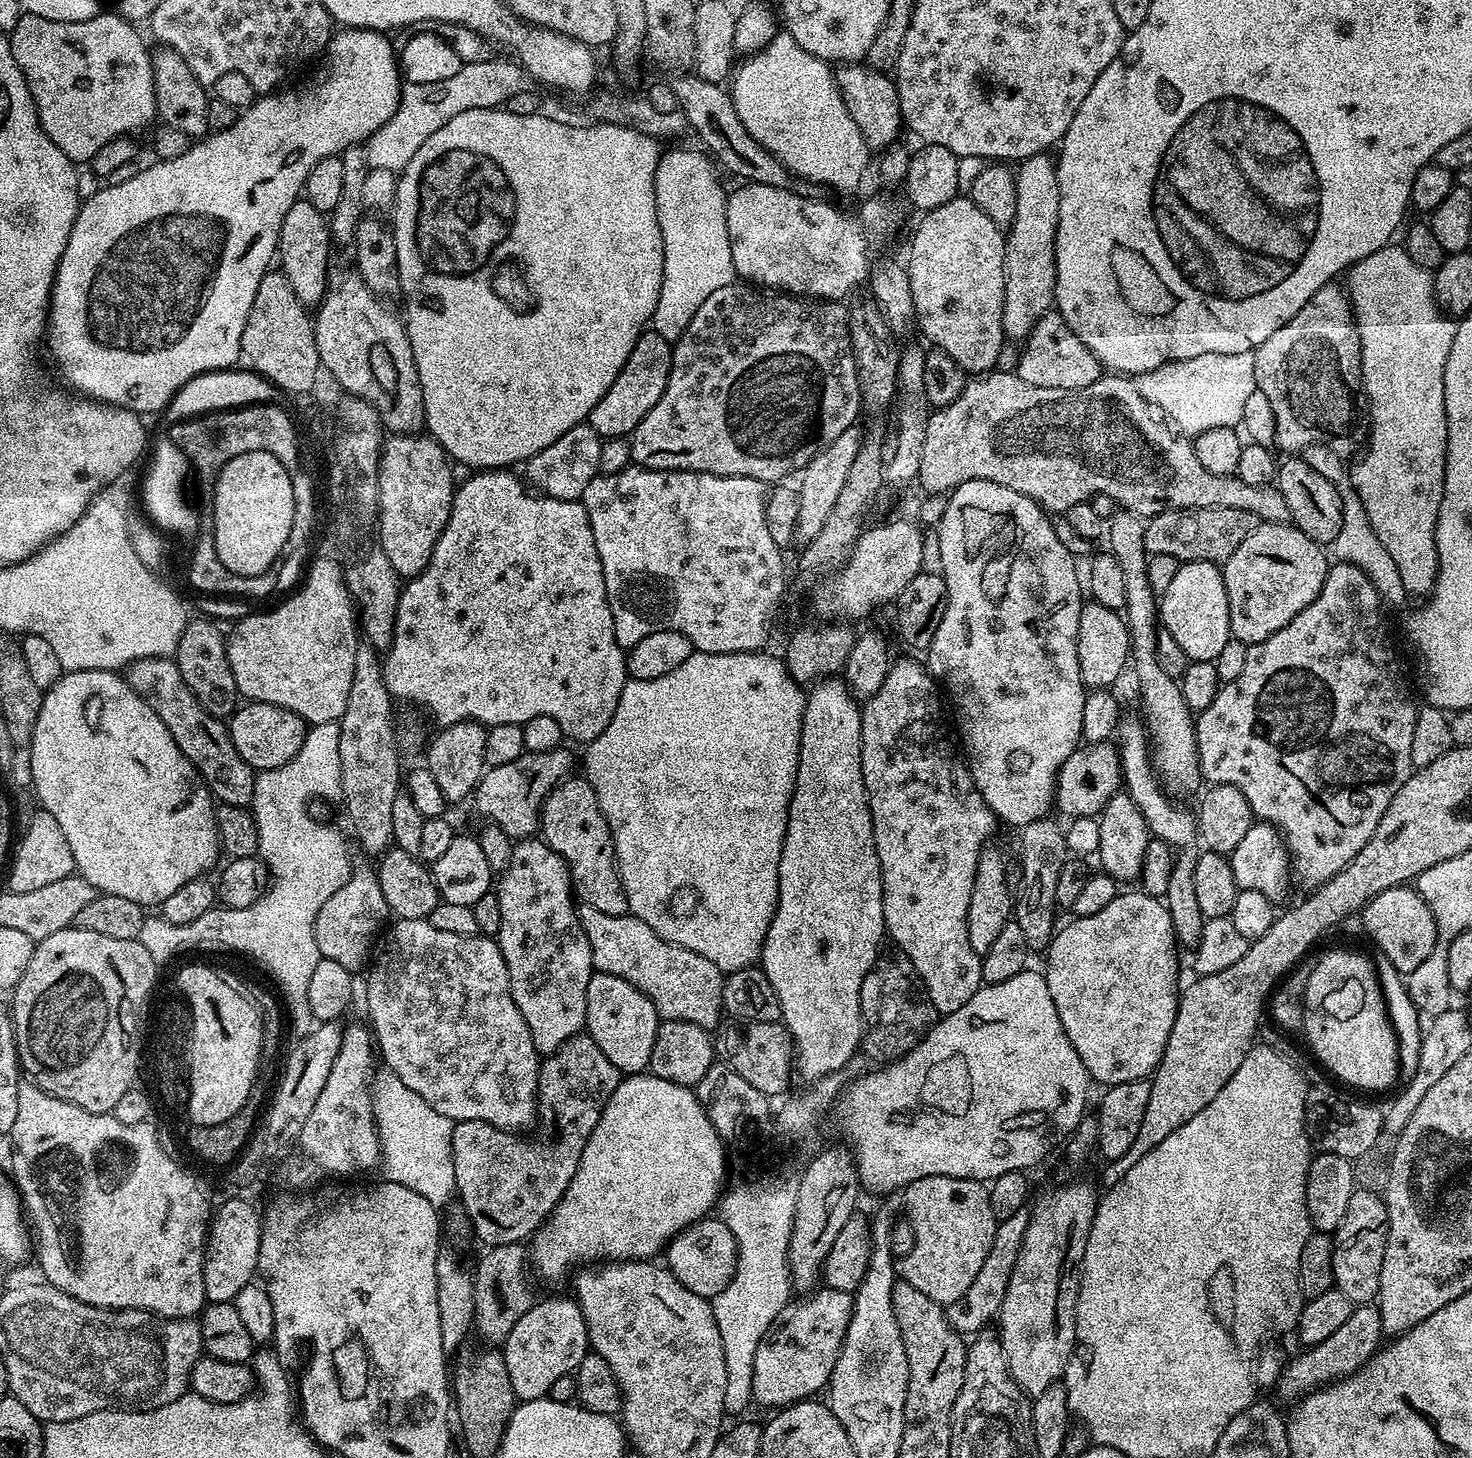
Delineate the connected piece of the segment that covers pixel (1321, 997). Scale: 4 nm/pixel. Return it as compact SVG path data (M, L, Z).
M1340 948L1320 956L1316 969L1310 975L1309 990L1304 995L1303 1034L1308 1035L1312 1052L1337 1076L1356 1088L1388 1088L1397 1083L1399 1050L1391 1018L1384 1003L1377 965L1372 965L1360 952Z

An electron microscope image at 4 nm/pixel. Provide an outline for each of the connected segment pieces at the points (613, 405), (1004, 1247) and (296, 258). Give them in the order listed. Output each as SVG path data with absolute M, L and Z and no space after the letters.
M646 330L640 335L634 350L630 350L630 358L626 358L626 366L622 366L618 378L614 378L614 386L606 390L602 402L598 402L598 406L594 406L592 411L590 423L601 438L631 437L642 418L646 418L646 414L654 410L670 378L672 349L673 345L666 338L662 338L662 334Z
M1015 1212L1003 1217L997 1223L994 1234L994 1246L990 1246L990 1254L986 1254L986 1262L982 1262L982 1270L978 1270L978 1278L970 1282L970 1290L958 1298L958 1302L947 1305L948 1320L953 1328L961 1334L980 1334L988 1323L995 1321L1000 1315L1000 1307L1006 1298L1006 1286L1010 1286L1010 1274L1014 1274L1014 1266L1018 1262L1018 1254L1022 1250L1022 1238L1026 1234L1029 1213Z
M306 198L298 199L286 213L280 231L278 260L285 264L286 275L292 281L292 288L299 294L305 306L319 305L329 287L328 251L334 247L330 220L323 212L319 212Z

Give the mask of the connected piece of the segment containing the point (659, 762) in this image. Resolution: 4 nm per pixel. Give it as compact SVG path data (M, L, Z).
M761 650L754 652L731 652L730 654L710 654L709 652L693 651L690 658L686 658L686 662L682 662L682 666L670 670L670 674L662 674L662 678L650 678L649 680L627 679L624 681L624 689L618 698L618 710L614 710L614 718L610 726L606 726L606 730L602 730L602 734L598 734L598 738L587 741L584 752L584 760L588 765L582 769L583 775L590 782L590 786L595 788L596 797L598 798L598 806L602 810L606 822L612 831L612 841L614 842L614 850L616 858L620 866L620 881L624 884L624 889L628 891L628 912L633 916L637 916L642 922L651 924L652 928L660 933L660 937L666 942L682 946L686 950L690 950L694 954L702 954L702 958L710 958L710 962L714 962L714 966L718 966L718 970L722 973L737 972L743 968L753 967L761 959L764 951L764 939L768 933L770 922L776 913L776 899L778 898L778 890L780 889L780 855L782 854L782 846L784 845L784 830L788 825L788 807L792 801L792 792L796 788L796 771L798 770L798 762L800 761L800 731L802 730L802 718L804 717L804 701L806 692L801 685L793 680L792 675L788 672L785 661L779 655L767 656L767 651Z

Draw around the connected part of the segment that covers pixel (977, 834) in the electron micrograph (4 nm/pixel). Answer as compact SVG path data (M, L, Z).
M900 660L891 665L886 674L886 682L882 682L882 690L865 701L860 713L862 722L862 774L864 785L868 790L868 805L872 807L872 833L876 842L876 853L880 858L880 869L884 871L884 923L889 937L896 939L896 944L908 955L910 963L916 967L918 975L924 979L923 991L928 993L928 1003L935 1006L937 1013L947 1014L966 1006L970 998L981 988L980 961L981 957L970 946L968 933L968 911L970 910L970 894L974 890L974 878L980 853L989 843L988 835L998 827L996 815L982 798L972 781L969 765L963 759L956 757L952 749L952 740L944 729L944 716L940 713L940 696L936 693L937 681L923 663L916 660Z

